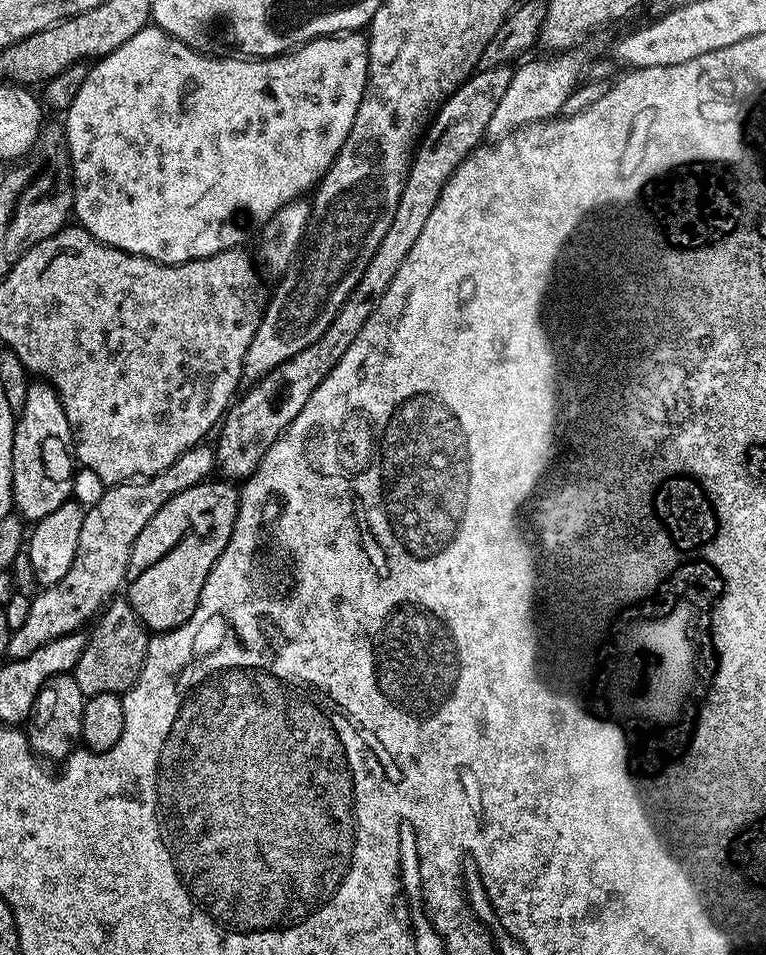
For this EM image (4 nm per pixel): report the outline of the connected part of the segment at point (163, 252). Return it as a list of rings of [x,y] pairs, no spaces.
[[[155,26],[138,30],[134,38],[122,42],[118,50],[100,57],[89,67],[86,82],[82,82],[62,120],[68,139],[75,219],[80,219],[77,220],[79,227],[85,228],[100,244],[157,260],[160,264],[185,264],[191,260],[210,258],[228,248],[240,248],[243,240],[256,227],[257,231],[282,206],[301,199],[309,190],[315,189],[327,174],[338,150],[342,150],[342,142],[346,142],[346,134],[350,134],[350,126],[354,126],[354,114],[358,114],[367,81],[368,42],[359,31],[319,36],[317,40],[307,40],[299,48],[283,52],[280,56],[241,58],[196,52]]]

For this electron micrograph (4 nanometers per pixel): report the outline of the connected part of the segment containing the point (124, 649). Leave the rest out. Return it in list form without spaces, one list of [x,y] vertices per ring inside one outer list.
[[[113,599],[91,625],[88,641],[82,650],[82,658],[78,658],[76,663],[74,675],[78,682],[78,690],[82,690],[86,698],[98,694],[127,692],[140,676],[149,639],[148,629],[144,627],[135,610],[130,607],[127,599]]]

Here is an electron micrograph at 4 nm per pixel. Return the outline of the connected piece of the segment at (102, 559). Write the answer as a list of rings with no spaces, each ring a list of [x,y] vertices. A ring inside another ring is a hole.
[[[201,442],[195,448],[186,450],[157,476],[105,487],[102,498],[98,498],[98,502],[85,511],[82,534],[78,534],[78,554],[74,554],[74,562],[70,562],[70,570],[66,570],[66,578],[62,578],[62,582],[49,584],[43,590],[37,591],[36,595],[31,597],[32,605],[30,614],[26,614],[26,622],[22,622],[22,626],[12,629],[8,647],[8,656],[11,659],[21,660],[34,654],[34,650],[38,650],[38,646],[46,646],[46,642],[54,642],[66,634],[81,631],[105,607],[106,601],[117,595],[116,587],[119,584],[121,587],[125,583],[132,547],[138,534],[142,534],[142,530],[146,530],[146,522],[150,522],[150,518],[154,518],[154,514],[158,514],[158,510],[162,510],[162,506],[166,502],[170,502],[170,498],[174,498],[174,494],[178,494],[182,490],[190,490],[190,486],[202,484],[213,475],[216,468],[216,454],[209,445],[208,448],[206,445],[207,443]]]

